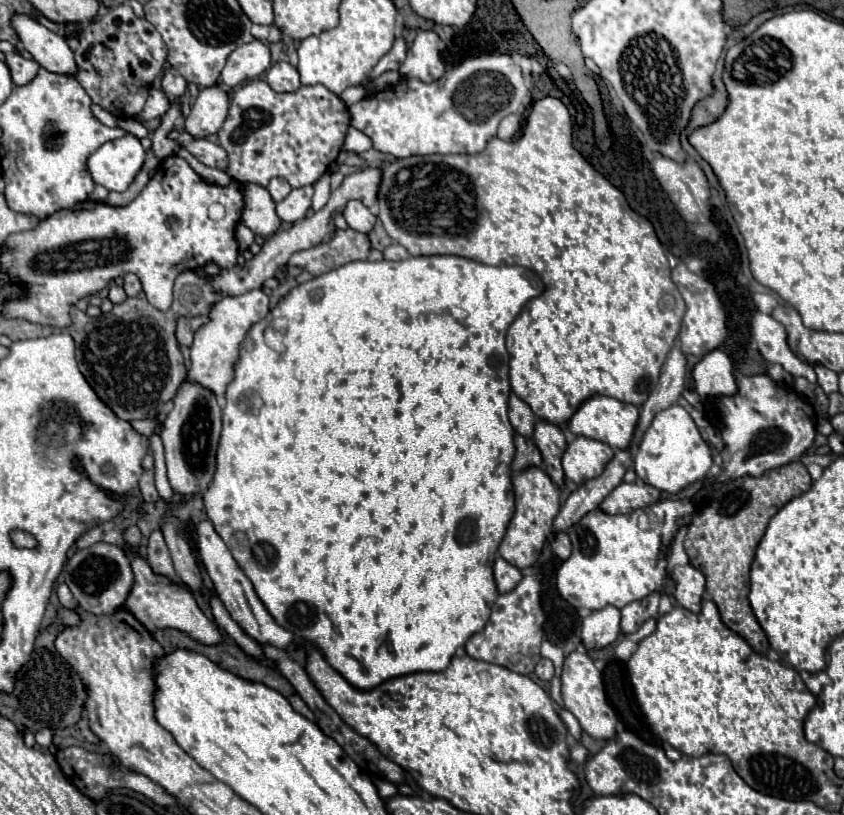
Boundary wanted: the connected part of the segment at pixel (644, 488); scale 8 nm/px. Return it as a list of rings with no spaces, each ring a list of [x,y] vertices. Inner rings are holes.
[[[640,480],[626,484],[622,482],[618,488],[614,488],[614,492],[600,504],[600,510],[608,512],[608,514],[630,514],[636,508],[644,508],[650,506],[654,502],[660,500],[660,490],[644,484]]]

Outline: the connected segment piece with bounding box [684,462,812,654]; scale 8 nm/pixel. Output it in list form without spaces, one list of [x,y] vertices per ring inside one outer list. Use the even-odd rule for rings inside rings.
[[[790,462],[786,466],[768,470],[766,474],[752,478],[736,478],[718,488],[716,500],[710,500],[694,514],[688,524],[684,538],[684,548],[690,564],[706,576],[706,592],[718,606],[722,622],[740,634],[758,654],[766,654],[768,638],[760,628],[756,616],[752,614],[748,592],[750,592],[750,564],[754,560],[754,550],[764,536],[768,520],[794,496],[806,492],[812,478],[802,462]]]

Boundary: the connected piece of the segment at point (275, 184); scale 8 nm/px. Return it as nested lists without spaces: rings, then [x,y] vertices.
[[[272,178],[268,184],[268,192],[274,198],[274,202],[280,202],[282,198],[286,198],[290,194],[292,186],[284,180],[284,178]]]

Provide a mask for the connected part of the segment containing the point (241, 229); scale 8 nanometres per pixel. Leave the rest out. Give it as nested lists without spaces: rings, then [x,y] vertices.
[[[242,222],[236,226],[236,242],[240,248],[248,248],[254,242],[254,232],[246,226],[242,226]]]

